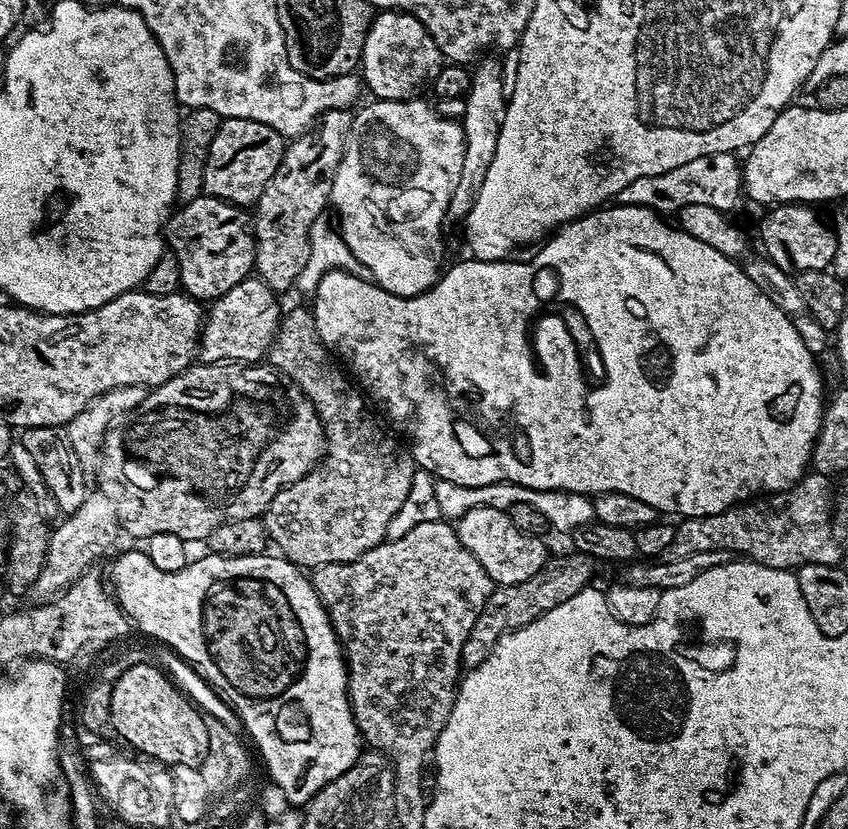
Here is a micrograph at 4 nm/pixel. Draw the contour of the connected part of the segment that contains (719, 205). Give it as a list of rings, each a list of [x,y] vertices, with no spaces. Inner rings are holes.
[[[719,152],[703,155],[702,158],[694,158],[693,161],[686,162],[685,165],[678,166],[675,170],[667,171],[666,174],[636,178],[634,182],[619,192],[616,200],[622,205],[638,205],[640,208],[649,208],[661,214],[675,213],[690,204],[711,206],[728,214],[735,208],[738,200],[741,200],[742,191],[743,173],[737,155]]]

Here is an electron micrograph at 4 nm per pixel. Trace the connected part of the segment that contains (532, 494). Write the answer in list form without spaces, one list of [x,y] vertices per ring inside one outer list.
[[[439,480],[436,482],[436,498],[443,517],[457,520],[472,508],[502,508],[507,510],[514,504],[529,503],[535,510],[549,520],[551,527],[557,532],[571,534],[578,526],[590,524],[596,520],[594,506],[589,497],[578,492],[539,492],[523,488],[520,484],[491,484],[490,486],[458,487],[456,483]]]

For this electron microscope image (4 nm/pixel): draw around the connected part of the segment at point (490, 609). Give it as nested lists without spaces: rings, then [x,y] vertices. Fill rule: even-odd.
[[[575,550],[569,551],[569,553],[561,564],[554,565],[555,563],[553,563],[551,566],[545,567],[543,572],[526,578],[526,582],[505,584],[493,591],[482,614],[478,614],[478,622],[474,622],[474,630],[470,630],[470,634],[462,646],[460,662],[465,669],[471,670],[479,666],[507,632],[534,622],[546,610],[554,610],[554,606],[566,602],[566,598],[581,595],[584,589],[593,583],[592,575],[598,568],[598,561],[593,556],[587,556]]]

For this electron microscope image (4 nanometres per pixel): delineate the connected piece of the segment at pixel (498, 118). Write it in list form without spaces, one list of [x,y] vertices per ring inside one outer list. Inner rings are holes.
[[[484,58],[475,65],[472,72],[472,89],[467,94],[465,116],[462,119],[464,129],[464,157],[462,171],[458,177],[458,186],[454,186],[454,194],[450,198],[450,206],[444,215],[445,225],[463,225],[470,214],[470,206],[474,206],[474,198],[478,198],[478,190],[482,190],[482,182],[486,182],[486,174],[490,170],[490,162],[494,162],[494,150],[498,150],[498,134],[502,134],[502,122],[506,118],[508,96],[504,72],[496,60]]]

